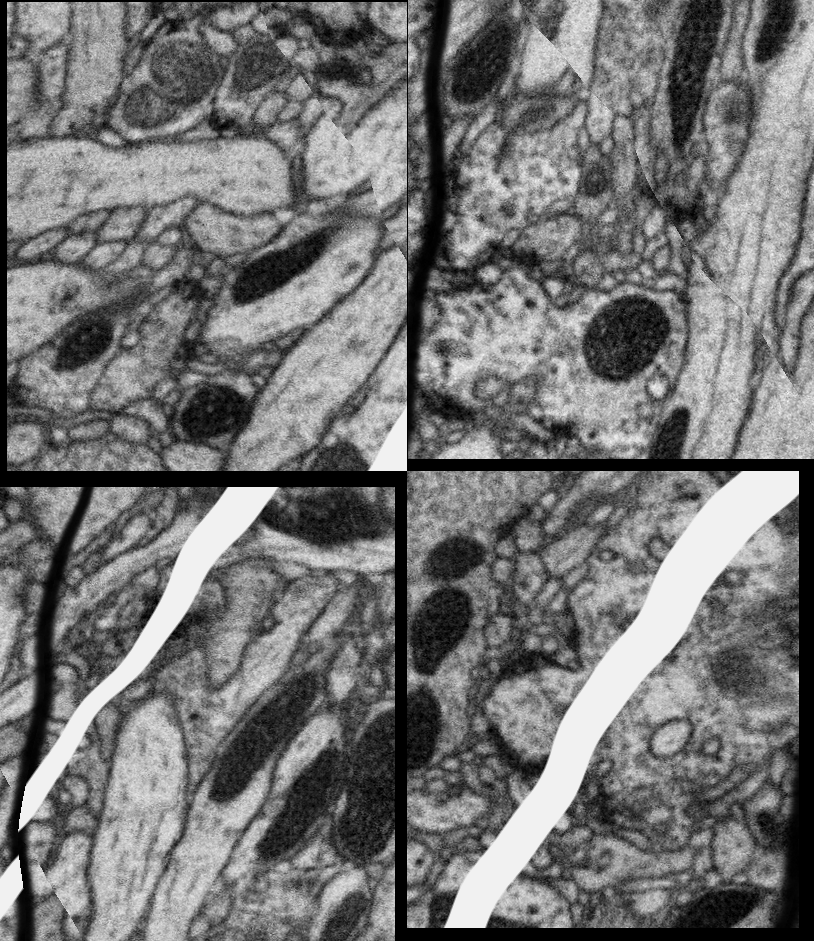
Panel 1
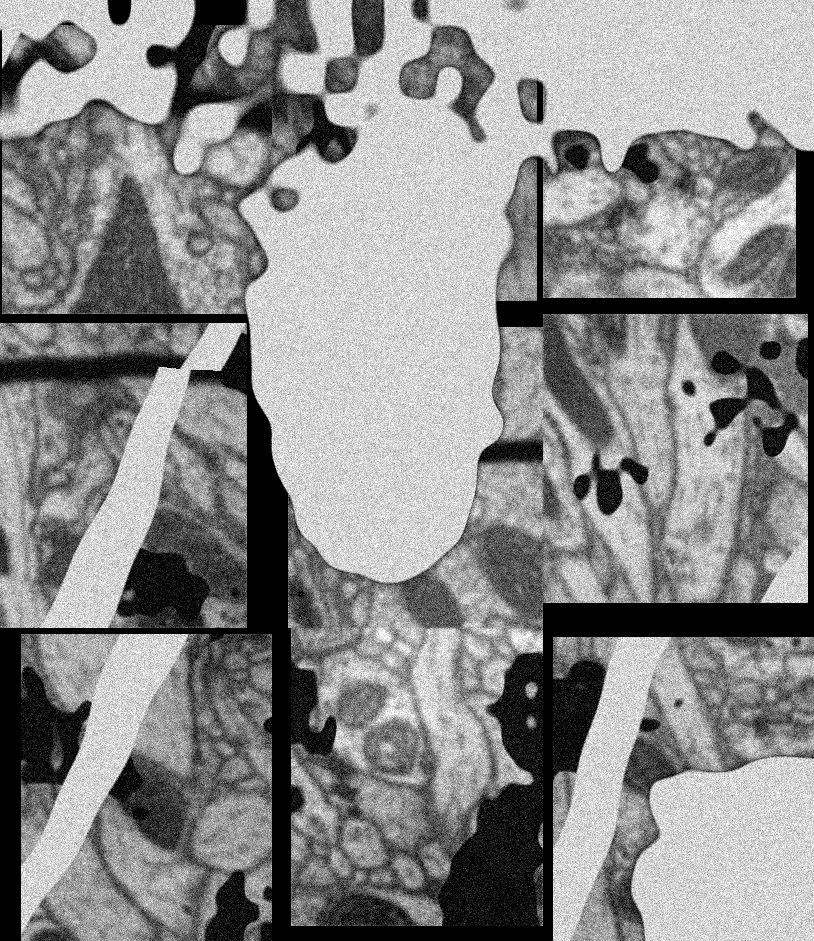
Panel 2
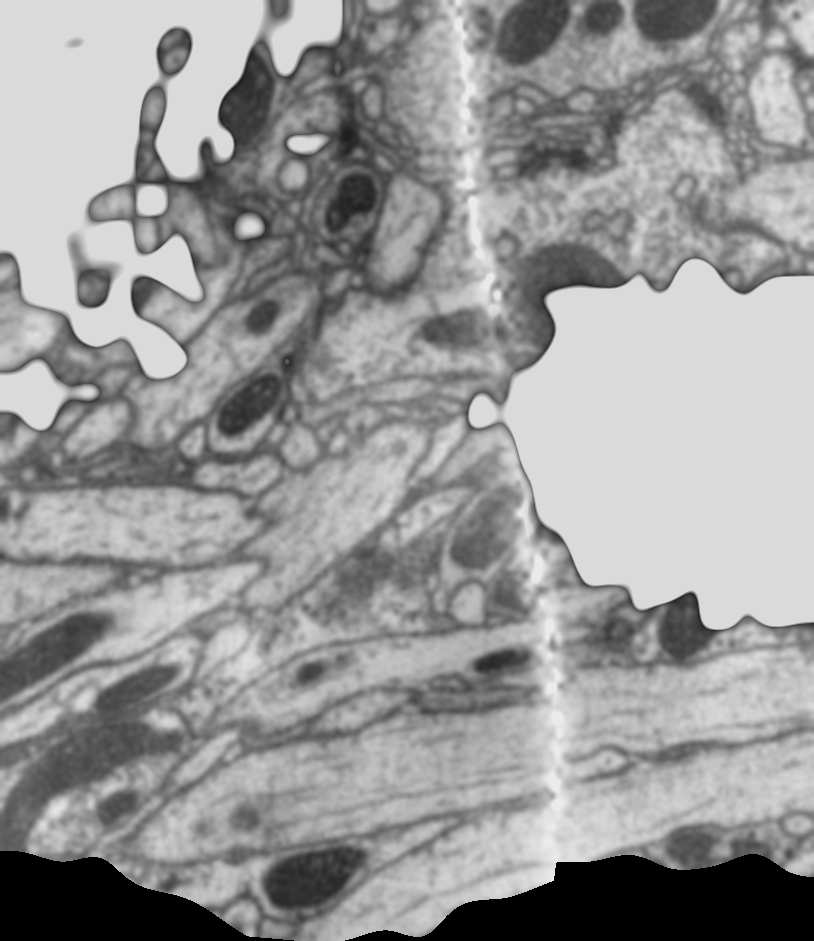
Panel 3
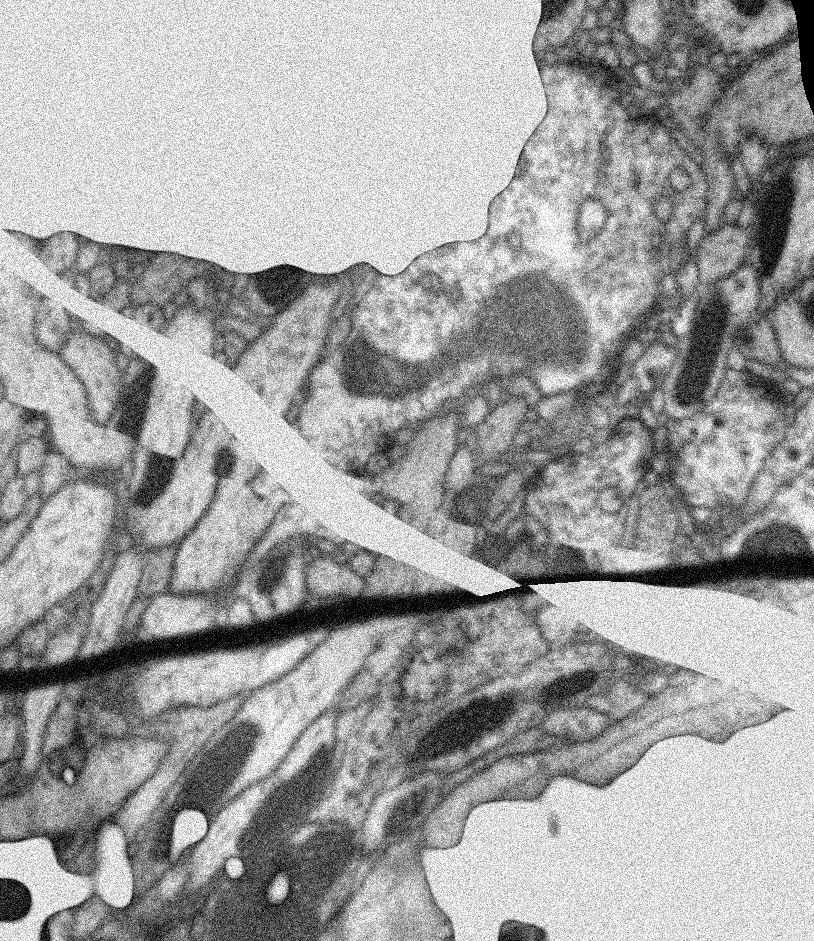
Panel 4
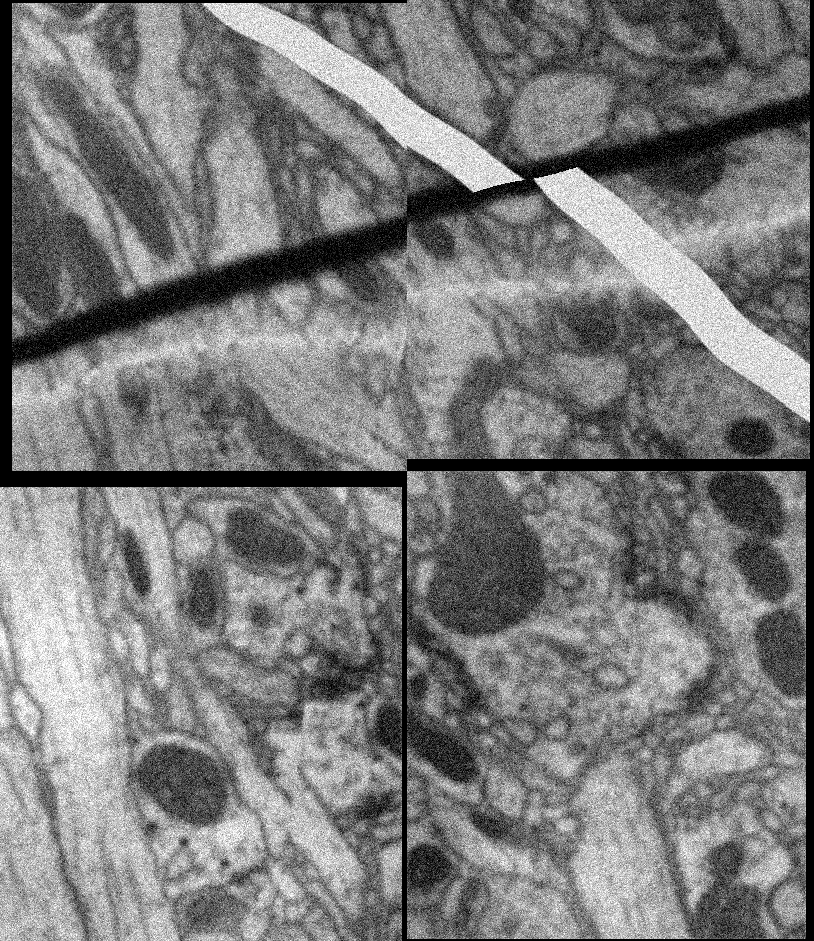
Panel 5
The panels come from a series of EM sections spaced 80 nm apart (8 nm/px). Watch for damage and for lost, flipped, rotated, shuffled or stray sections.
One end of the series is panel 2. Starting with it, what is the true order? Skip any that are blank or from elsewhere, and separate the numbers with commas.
2, 3, 5, 4, 1

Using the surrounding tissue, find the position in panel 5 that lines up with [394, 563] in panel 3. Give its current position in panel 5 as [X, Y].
[235, 434]

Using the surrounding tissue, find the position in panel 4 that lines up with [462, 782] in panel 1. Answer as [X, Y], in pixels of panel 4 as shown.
[612, 18]

